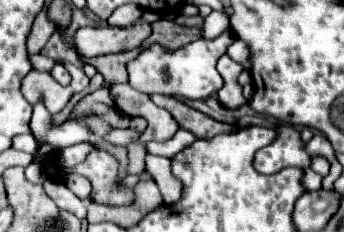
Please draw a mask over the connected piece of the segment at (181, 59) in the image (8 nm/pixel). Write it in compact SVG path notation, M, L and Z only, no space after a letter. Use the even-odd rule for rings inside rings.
M230 30L222 32L220 36L212 40L196 40L186 44L178 50L166 50L164 46L152 44L150 48L142 50L134 60L126 64L130 86L144 92L144 94L166 94L166 96L178 96L178 98L206 98L214 90L222 88L222 76L216 70L216 62L222 54L226 54L226 48L232 44L234 34Z

